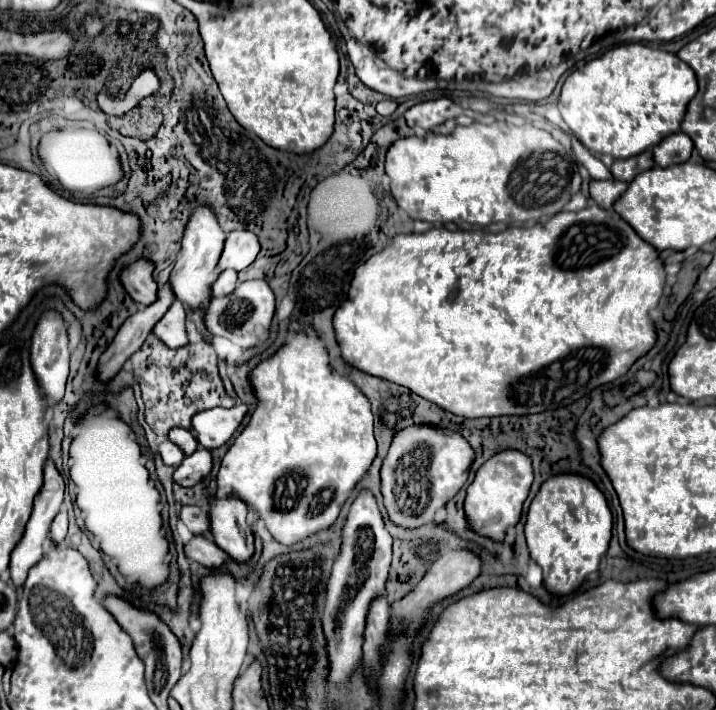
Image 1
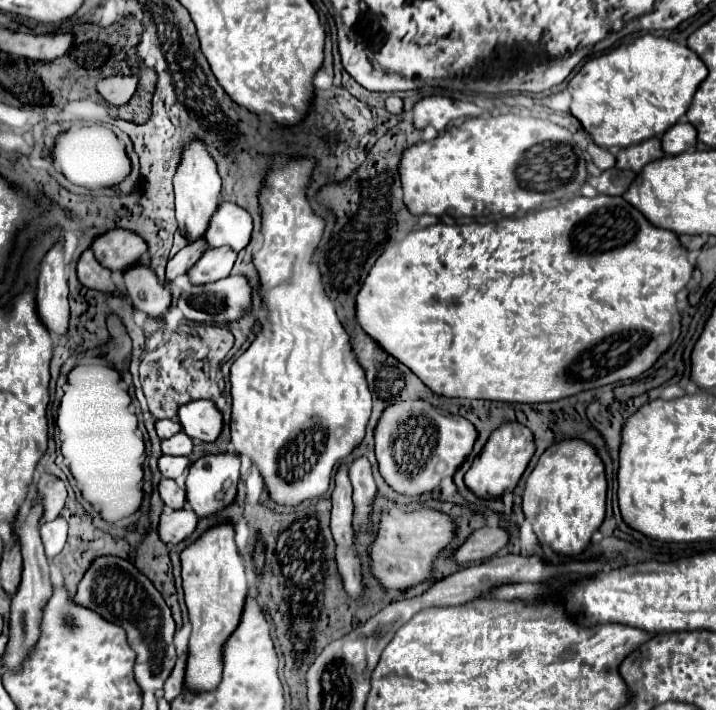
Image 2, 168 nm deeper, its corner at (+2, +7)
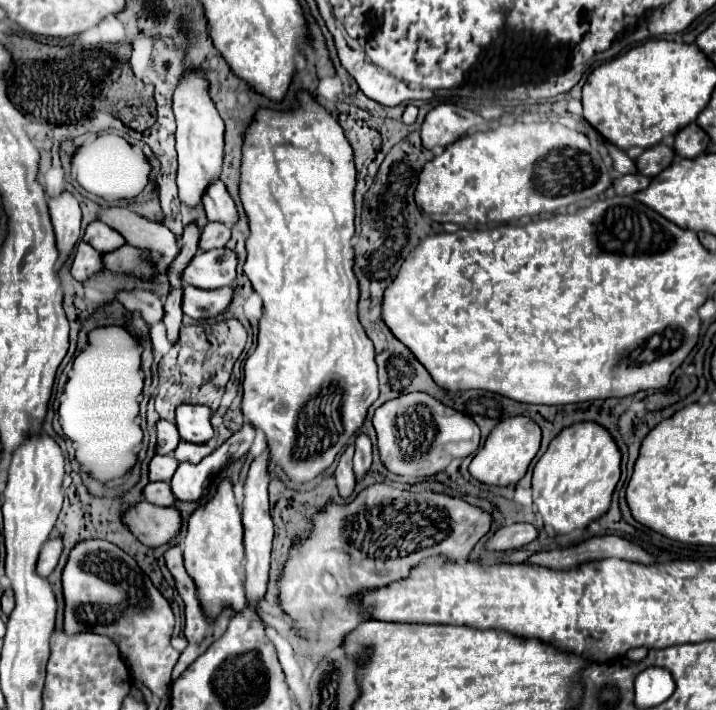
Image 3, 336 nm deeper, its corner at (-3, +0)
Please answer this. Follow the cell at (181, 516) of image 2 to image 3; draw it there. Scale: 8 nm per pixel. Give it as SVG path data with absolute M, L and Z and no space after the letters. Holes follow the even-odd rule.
M140 502L128 510L124 522L132 534L148 548L168 544L182 528L182 514L178 508L160 508L150 502Z

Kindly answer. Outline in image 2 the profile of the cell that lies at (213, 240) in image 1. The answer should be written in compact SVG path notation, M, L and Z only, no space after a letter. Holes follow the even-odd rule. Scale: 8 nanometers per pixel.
M193 137L181 153L181 161L173 175L173 189L175 189L175 209L177 209L177 223L179 231L193 241L193 237L203 237L205 229L209 227L209 217L213 209L217 209L217 201L221 195L221 177L217 173L217 163L207 151L207 145Z

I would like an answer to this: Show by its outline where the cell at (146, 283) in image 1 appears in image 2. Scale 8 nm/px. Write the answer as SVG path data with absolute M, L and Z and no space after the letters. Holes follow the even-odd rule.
M109 229L101 237L95 237L91 249L97 261L113 271L119 271L129 265L129 261L137 261L137 257L145 257L147 245L145 241L127 229Z

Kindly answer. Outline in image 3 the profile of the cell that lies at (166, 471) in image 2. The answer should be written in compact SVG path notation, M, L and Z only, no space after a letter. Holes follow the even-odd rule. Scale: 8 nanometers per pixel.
M154 456L150 462L150 480L162 480L170 482L170 476L174 476L174 468L178 468L176 458L172 456Z

